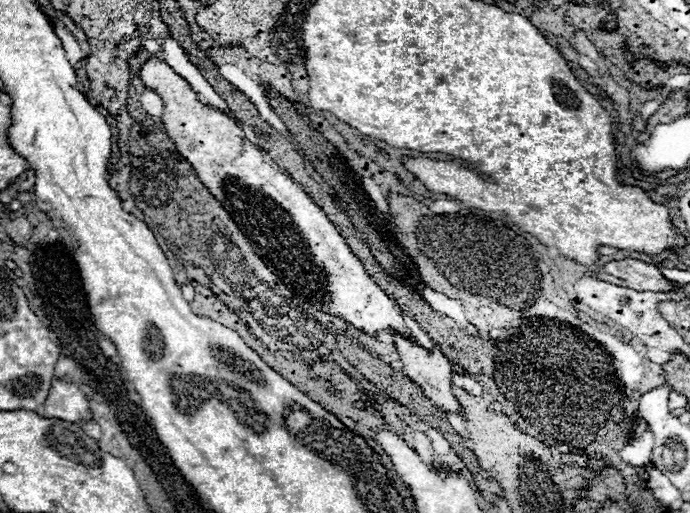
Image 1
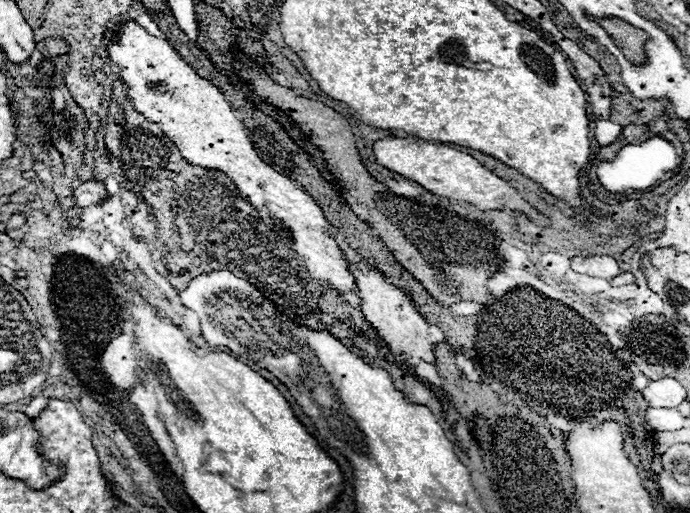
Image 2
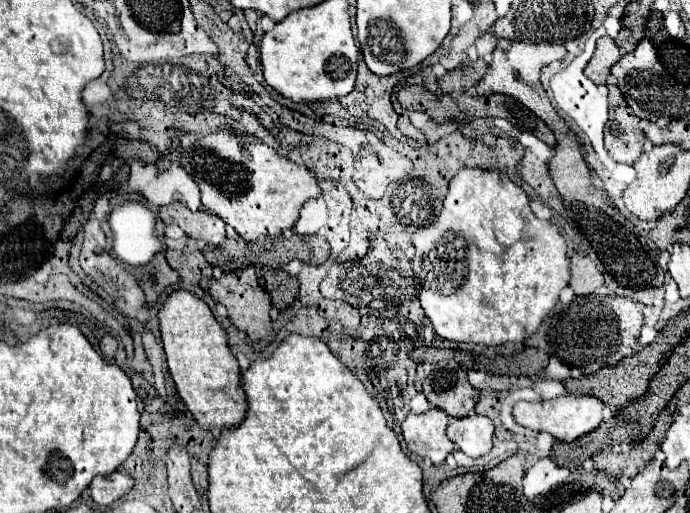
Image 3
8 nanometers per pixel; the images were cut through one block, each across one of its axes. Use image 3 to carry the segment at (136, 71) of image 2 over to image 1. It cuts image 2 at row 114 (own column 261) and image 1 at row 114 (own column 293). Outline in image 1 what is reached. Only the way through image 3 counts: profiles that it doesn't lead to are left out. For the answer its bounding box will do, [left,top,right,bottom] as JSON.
[140,58,412,338]

